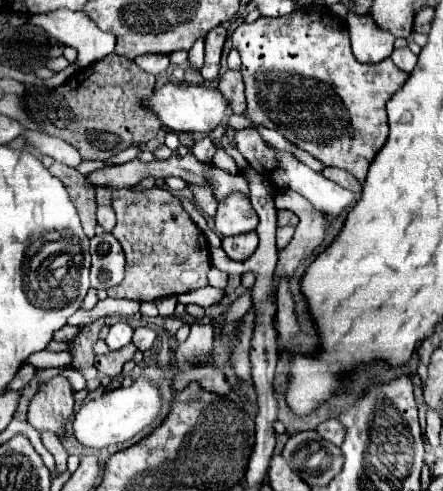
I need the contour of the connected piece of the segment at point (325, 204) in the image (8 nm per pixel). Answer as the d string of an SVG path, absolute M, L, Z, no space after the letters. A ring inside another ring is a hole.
M275 152L279 158L279 168L269 174L269 180L277 188L289 188L305 196L315 210L327 216L331 224L355 200L355 194L351 190L323 178L319 172L313 172L309 166L301 164L289 152Z

